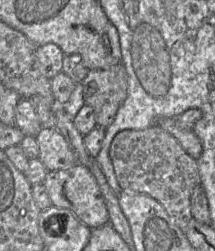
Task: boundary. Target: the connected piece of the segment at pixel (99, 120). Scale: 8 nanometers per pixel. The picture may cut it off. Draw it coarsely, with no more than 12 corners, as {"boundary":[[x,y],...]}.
{"boundary":[[122,63],[81,82],[97,126],[112,124],[128,94]]}

